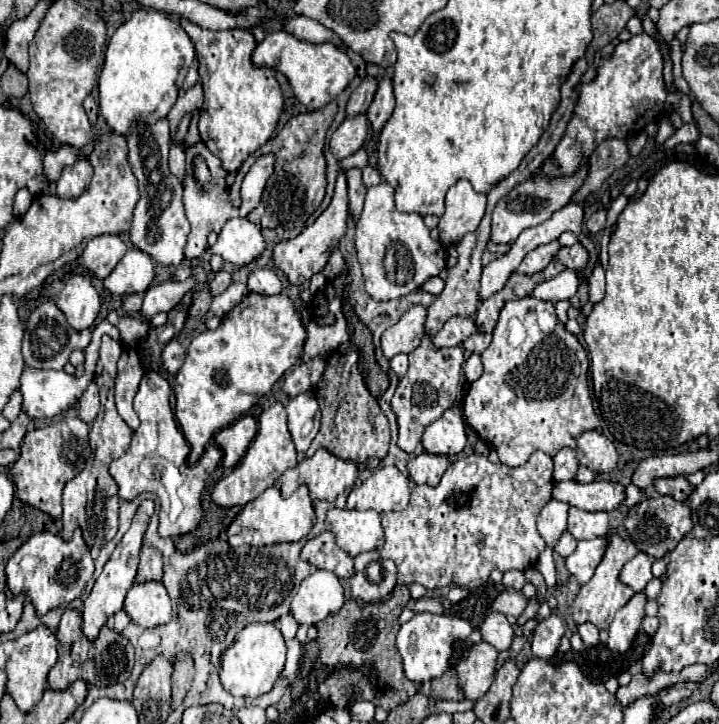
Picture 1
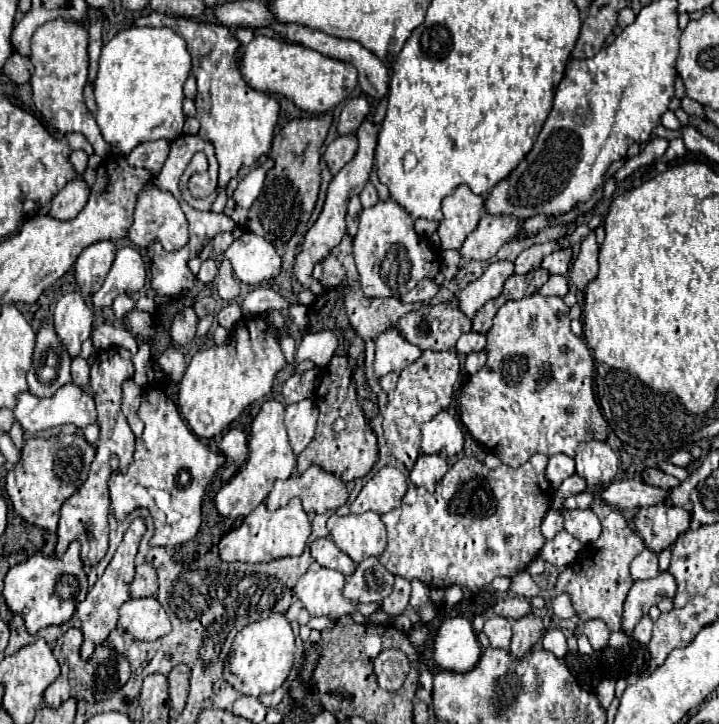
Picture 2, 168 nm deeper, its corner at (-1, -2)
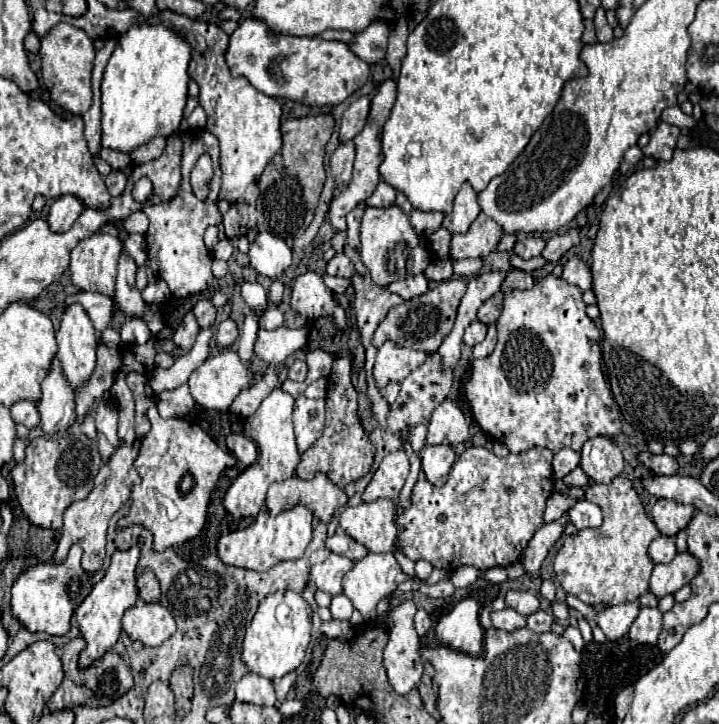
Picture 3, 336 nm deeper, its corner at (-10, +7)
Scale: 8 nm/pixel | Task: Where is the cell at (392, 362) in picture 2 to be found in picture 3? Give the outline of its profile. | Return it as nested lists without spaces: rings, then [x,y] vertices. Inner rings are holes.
[[[387,340],[377,352],[377,360],[375,360],[375,368],[373,368],[377,386],[385,388],[385,384],[389,380],[401,382],[411,370],[415,370],[419,364],[423,364],[425,356],[427,356],[425,352],[419,352],[413,348],[403,348],[403,346],[397,346],[395,342]]]

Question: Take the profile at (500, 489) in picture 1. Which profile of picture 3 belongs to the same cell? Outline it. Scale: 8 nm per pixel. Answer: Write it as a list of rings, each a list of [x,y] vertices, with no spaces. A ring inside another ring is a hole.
[[[467,448],[455,460],[443,486],[433,486],[425,478],[417,480],[409,498],[411,506],[401,514],[395,514],[395,526],[399,528],[395,550],[403,552],[413,562],[427,560],[433,564],[433,568],[447,570],[449,574],[453,574],[461,566],[475,566],[481,572],[479,578],[483,578],[485,572],[495,566],[507,568],[519,562],[533,534],[545,524],[545,502],[555,488],[551,460],[553,452],[547,448],[531,448],[521,454],[509,454],[507,458],[497,458],[487,448]]]

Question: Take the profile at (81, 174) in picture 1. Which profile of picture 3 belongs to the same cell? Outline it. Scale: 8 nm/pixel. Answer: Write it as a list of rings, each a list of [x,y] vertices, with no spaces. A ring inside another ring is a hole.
[[[65,194],[59,196],[53,204],[51,204],[51,212],[47,216],[47,222],[51,226],[51,230],[55,232],[65,232],[73,226],[73,222],[79,218],[79,214],[83,212],[83,202],[73,196],[73,194]]]

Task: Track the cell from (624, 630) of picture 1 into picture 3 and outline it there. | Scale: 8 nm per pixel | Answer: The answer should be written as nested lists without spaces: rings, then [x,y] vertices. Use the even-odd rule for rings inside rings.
[[[689,552],[677,554],[667,564],[655,564],[649,580],[649,592],[655,594],[657,598],[675,594],[679,588],[687,586],[697,572],[699,572],[699,564]]]

